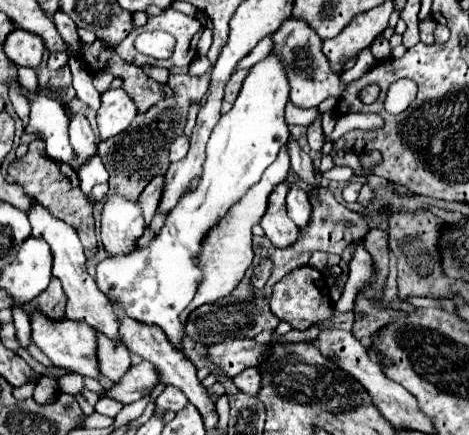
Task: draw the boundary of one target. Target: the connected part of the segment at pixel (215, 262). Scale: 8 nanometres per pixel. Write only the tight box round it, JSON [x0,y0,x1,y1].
[180,147,288,319]

